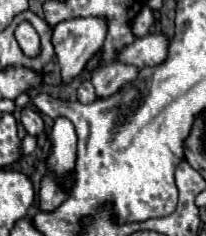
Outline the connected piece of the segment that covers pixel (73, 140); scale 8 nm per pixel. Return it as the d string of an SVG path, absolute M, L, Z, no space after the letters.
M56 118L51 136L53 148L49 154L49 170L55 172L59 178L75 168L77 151L77 134L75 126L67 118Z

